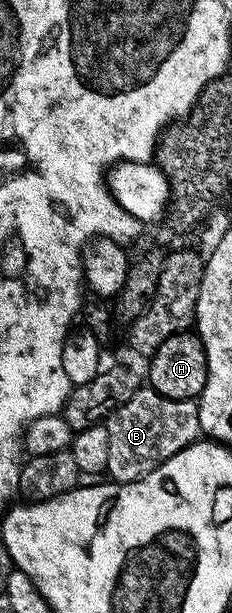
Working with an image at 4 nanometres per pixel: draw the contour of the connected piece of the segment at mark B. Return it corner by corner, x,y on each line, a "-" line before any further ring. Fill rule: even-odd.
149,386
139,387
128,402
105,417
104,423
108,430
108,466
105,475
119,484
139,480
141,476
156,470
156,466
168,462
172,454
180,454
180,450
199,439
202,431
194,400
164,398
164,394

